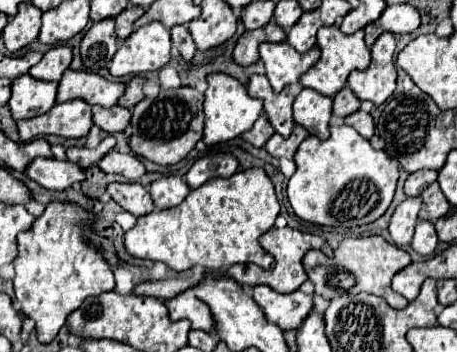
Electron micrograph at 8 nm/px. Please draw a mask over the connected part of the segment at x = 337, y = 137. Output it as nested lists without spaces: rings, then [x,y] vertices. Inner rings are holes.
[[[331,126],[331,136],[319,140],[305,138],[295,154],[297,172],[289,178],[287,198],[293,212],[311,224],[353,228],[375,222],[385,214],[389,204],[379,204],[379,196],[393,196],[399,170],[383,150],[373,150],[369,140],[359,136],[351,126]]]

